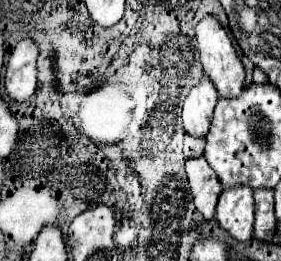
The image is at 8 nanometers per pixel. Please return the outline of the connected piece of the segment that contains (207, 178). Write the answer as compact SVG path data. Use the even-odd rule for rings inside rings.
M205 157L185 161L185 169L187 169L187 179L195 209L205 217L205 221L213 221L215 205L223 191L219 179L215 179L215 171L211 171Z

